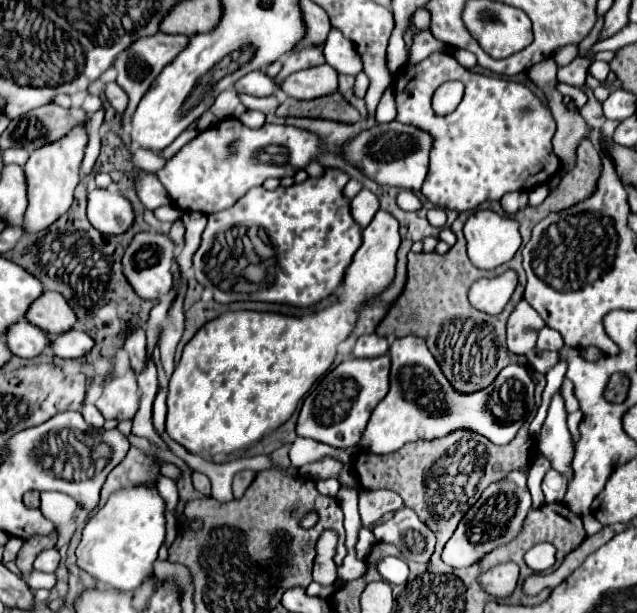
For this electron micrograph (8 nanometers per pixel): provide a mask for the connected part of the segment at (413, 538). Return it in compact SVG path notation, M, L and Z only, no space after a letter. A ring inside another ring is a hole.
M400 508L392 520L374 526L372 534L378 542L394 544L410 562L428 562L434 552L434 532L410 508Z

